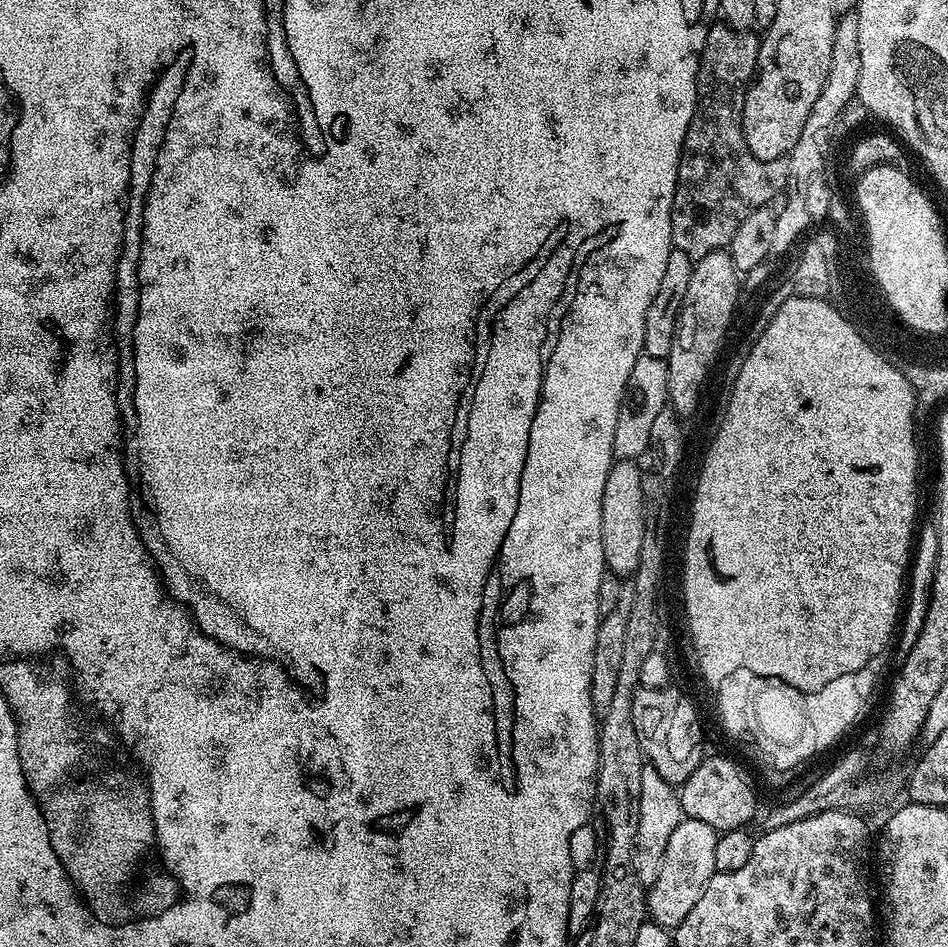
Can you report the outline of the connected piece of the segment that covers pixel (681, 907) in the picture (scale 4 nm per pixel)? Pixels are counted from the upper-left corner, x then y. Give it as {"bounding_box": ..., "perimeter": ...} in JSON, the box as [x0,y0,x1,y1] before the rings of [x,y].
{"bounding_box":[646,819,718,930],"perimeter":[[[683,819],[680,825],[670,834],[670,843],[666,846],[666,854],[662,854],[662,870],[658,870],[658,878],[654,878],[652,887],[646,892],[646,912],[652,921],[669,930],[675,930],[682,918],[694,910],[698,898],[702,898],[702,890],[717,873],[714,866],[714,846],[718,833],[706,822]]]}

